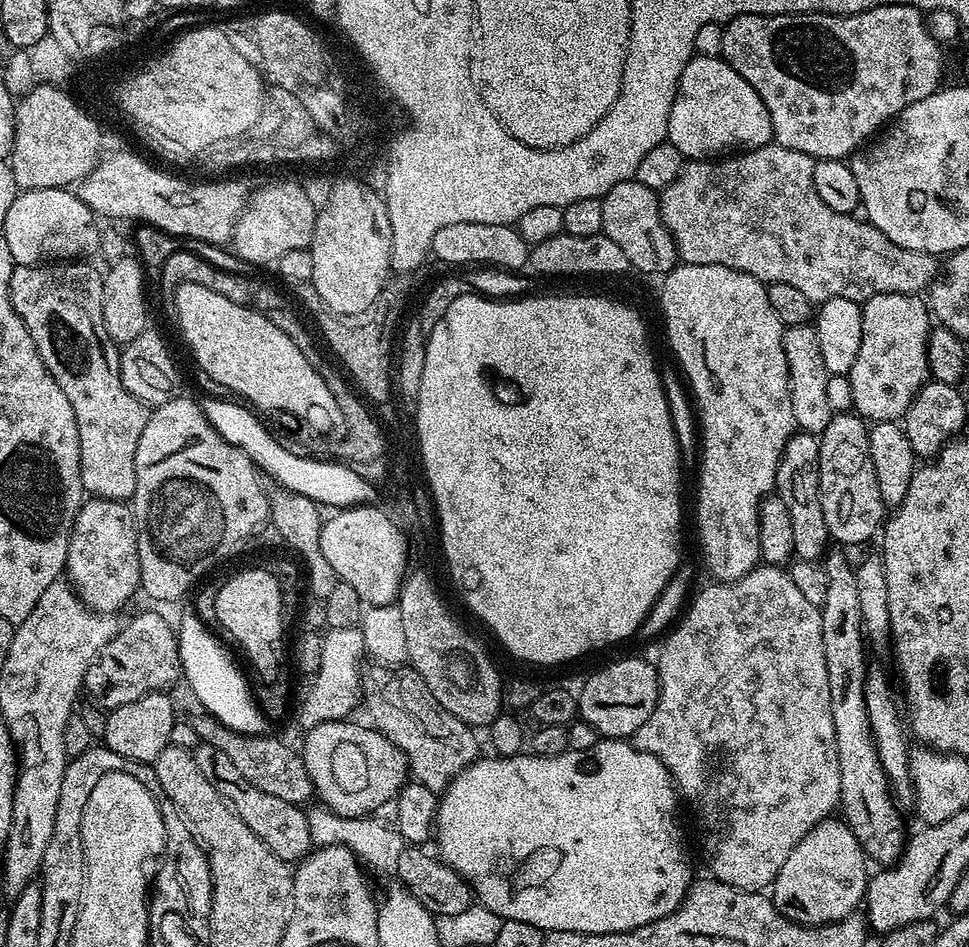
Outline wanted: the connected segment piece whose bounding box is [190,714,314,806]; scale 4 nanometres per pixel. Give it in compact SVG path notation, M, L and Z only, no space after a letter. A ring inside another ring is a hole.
M209 714L191 717L197 737L210 746L218 746L222 754L230 757L230 762L238 766L242 778L250 782L250 786L258 786L258 790L266 790L266 794L274 794L274 798L282 798L282 802L290 802L301 806L307 805L308 799L313 799L314 789L310 782L310 774L306 774L304 757L288 744L283 744L273 734L255 736L254 734L236 733L222 722Z

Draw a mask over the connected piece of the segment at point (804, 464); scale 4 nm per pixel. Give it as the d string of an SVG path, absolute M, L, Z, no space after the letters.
M793 432L782 450L782 458L778 462L775 495L786 502L786 510L790 513L790 526L794 529L794 556L797 561L819 561L825 555L830 544L826 518L822 514L822 498L820 497L820 442L813 433Z

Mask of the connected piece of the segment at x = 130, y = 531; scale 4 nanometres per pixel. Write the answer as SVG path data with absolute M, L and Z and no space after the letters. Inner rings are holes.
M88 498L72 523L66 576L83 604L95 612L119 613L119 608L140 588L140 559L136 519L123 500Z

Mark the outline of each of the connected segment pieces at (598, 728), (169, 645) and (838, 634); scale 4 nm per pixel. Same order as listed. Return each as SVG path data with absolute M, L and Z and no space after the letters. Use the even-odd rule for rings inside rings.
M628 656L625 660L616 660L605 668L600 668L578 691L578 716L590 726L594 726L597 737L609 740L630 738L654 714L654 706L660 693L660 678L656 674L656 665L650 659L643 660L640 656Z
M140 612L92 661L84 675L83 691L89 692L100 708L111 710L142 698L149 690L167 689L167 684L179 681L181 676L177 629L156 612Z
M829 551L827 555L823 557L822 567L827 577L826 585L826 598L823 605L819 607L820 617L822 618L822 642L824 643L824 649L826 650L826 674L830 678L830 714L834 718L834 738L836 739L836 745L838 746L838 770L840 771L840 803L838 805L839 811L842 813L842 819L847 824L848 829L854 834L854 838L858 838L861 850L864 851L865 857L873 865L876 866L891 866L900 859L900 855L904 853L904 845L906 843L906 831L904 832L904 820L900 817L901 809L898 807L897 801L892 795L892 790L887 778L884 777L884 771L880 765L880 759L878 758L878 750L876 749L875 742L872 741L872 731L870 730L870 720L866 714L866 694L864 693L864 682L866 674L868 673L868 664L864 662L864 644L866 648L866 637L864 634L864 623L862 622L862 610L860 609L860 603L858 602L858 586L856 585L856 569L853 561L848 561L846 557L840 552Z

